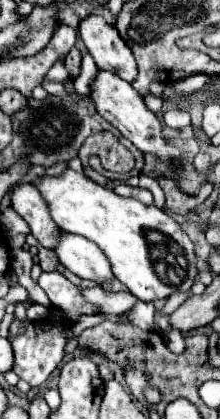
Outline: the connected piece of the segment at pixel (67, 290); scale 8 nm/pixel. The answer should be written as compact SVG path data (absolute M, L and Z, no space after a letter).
M42 272L38 278L38 286L48 294L52 306L60 308L72 322L82 314L98 314L98 306L86 302L78 290L66 276L60 272Z

